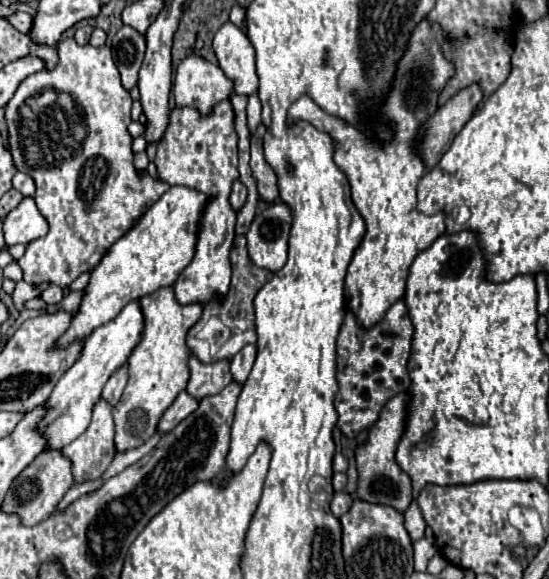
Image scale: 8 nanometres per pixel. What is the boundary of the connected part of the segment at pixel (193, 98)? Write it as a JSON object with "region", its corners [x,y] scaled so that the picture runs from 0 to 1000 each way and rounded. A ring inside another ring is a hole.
{"region":[[[339,98],[321,119],[321,185],[353,185],[368,202],[375,202],[386,195],[393,178],[415,171],[423,161],[426,147],[408,123],[368,98]]]}

